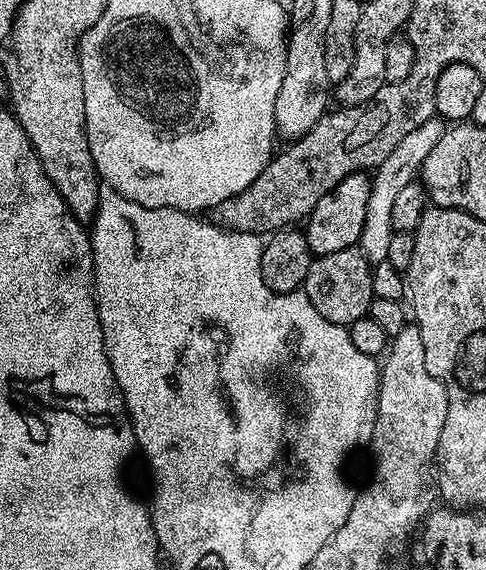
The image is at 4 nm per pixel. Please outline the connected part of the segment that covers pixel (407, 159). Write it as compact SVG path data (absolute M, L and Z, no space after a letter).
M439 118L422 122L422 126L418 126L418 130L410 130L410 134L406 134L406 138L402 138L402 142L398 142L398 146L394 146L394 150L390 150L388 157L371 173L370 202L366 202L366 223L362 225L358 245L361 254L366 257L369 264L379 266L387 261L390 254L390 238L394 231L390 218L390 213L394 210L394 198L405 186L417 179L426 154L430 154L430 150L438 146L445 127L445 121Z

